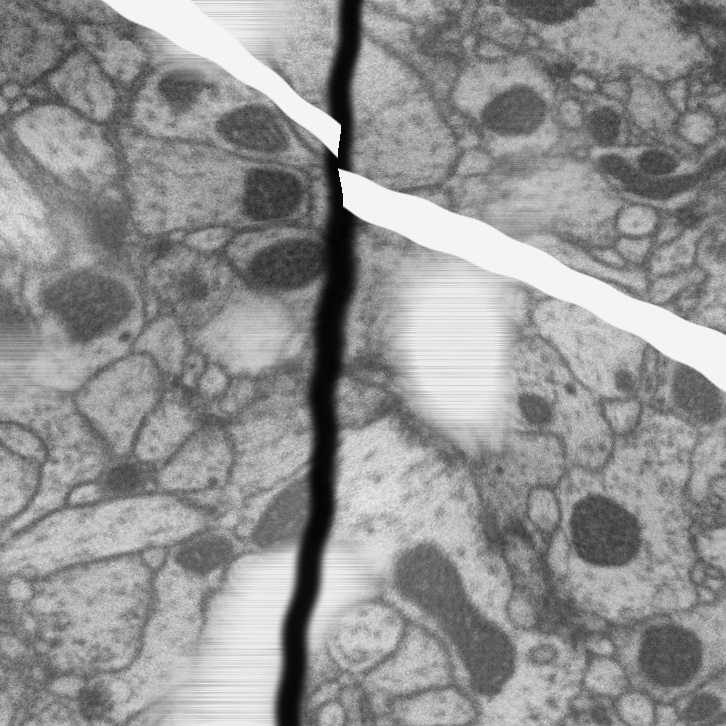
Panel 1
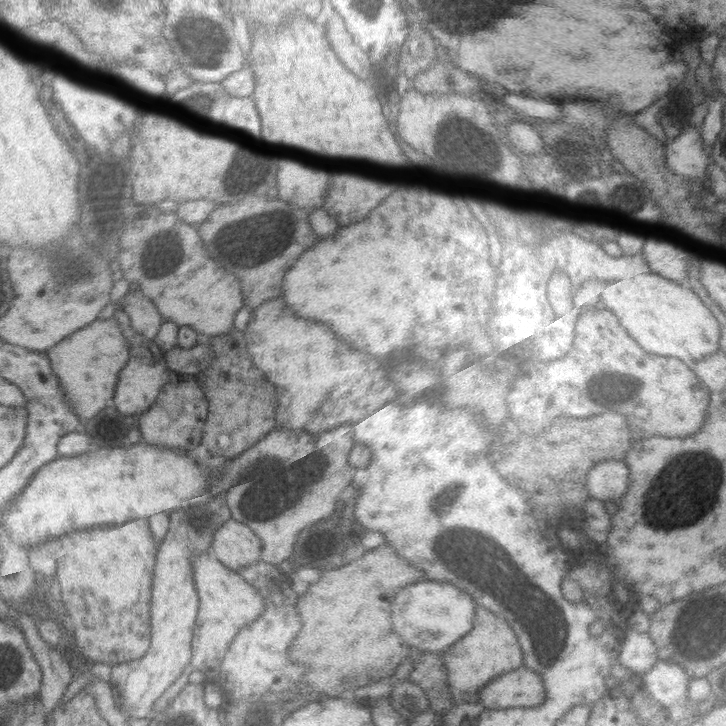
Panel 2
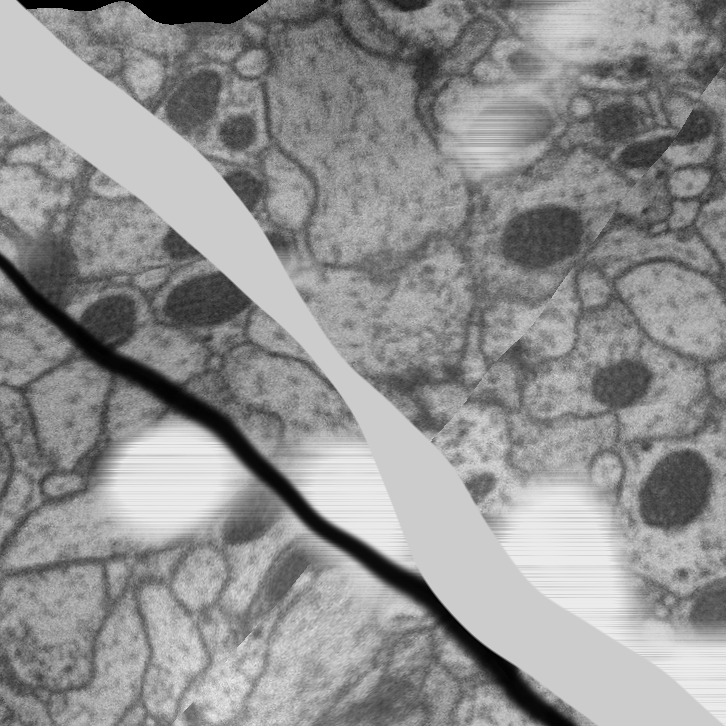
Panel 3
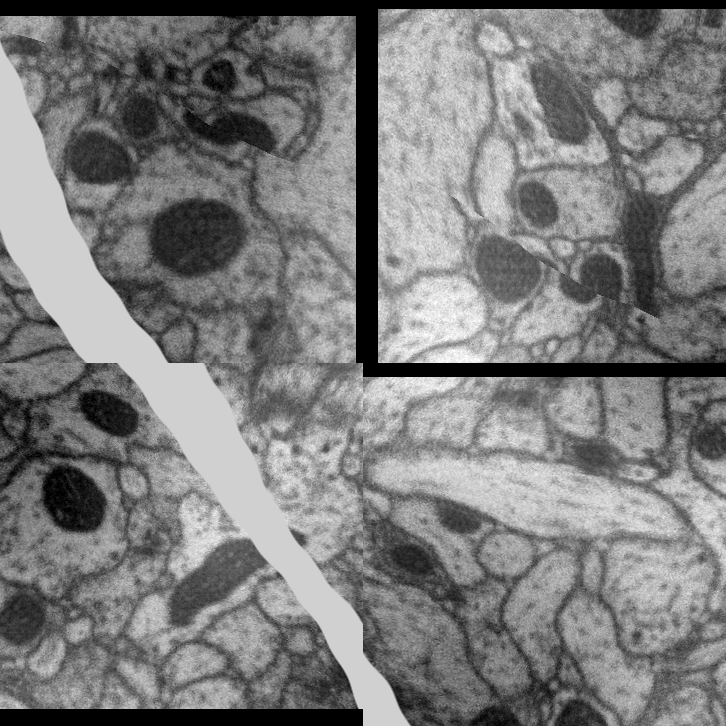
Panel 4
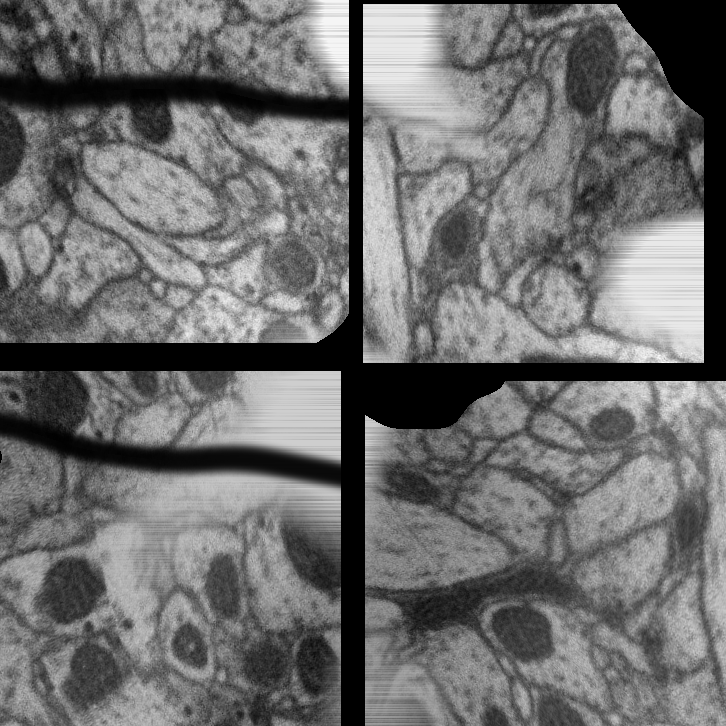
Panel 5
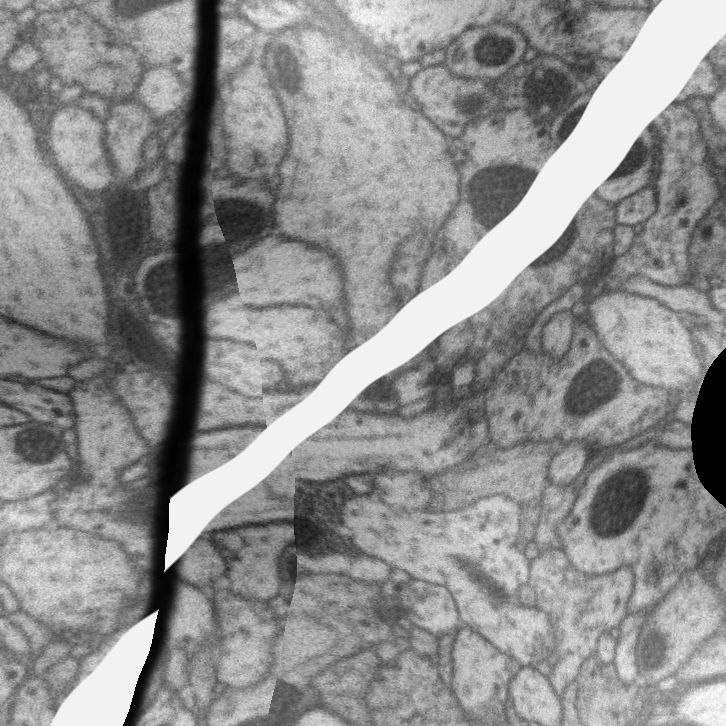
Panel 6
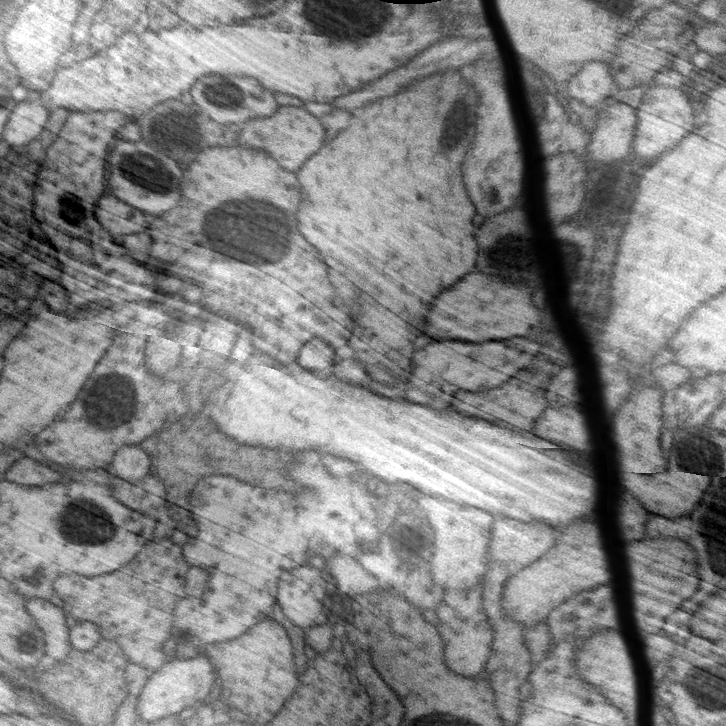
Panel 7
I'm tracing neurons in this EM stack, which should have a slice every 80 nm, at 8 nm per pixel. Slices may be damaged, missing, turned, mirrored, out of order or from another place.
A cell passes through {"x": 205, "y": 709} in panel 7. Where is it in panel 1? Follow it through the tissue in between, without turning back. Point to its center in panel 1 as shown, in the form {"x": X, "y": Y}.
{"x": 422, "y": 664}

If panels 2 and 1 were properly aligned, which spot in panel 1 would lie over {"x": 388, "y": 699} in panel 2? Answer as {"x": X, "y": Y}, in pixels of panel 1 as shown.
{"x": 318, "y": 713}

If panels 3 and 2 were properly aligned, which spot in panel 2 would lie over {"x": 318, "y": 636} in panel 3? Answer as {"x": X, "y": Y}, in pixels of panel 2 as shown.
{"x": 340, "y": 616}

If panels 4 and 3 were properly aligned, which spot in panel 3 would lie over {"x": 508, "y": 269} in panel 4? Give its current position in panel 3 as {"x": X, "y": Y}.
{"x": 212, "y": 296}

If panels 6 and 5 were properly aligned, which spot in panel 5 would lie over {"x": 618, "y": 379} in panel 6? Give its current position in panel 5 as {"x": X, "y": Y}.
{"x": 166, "y": 143}

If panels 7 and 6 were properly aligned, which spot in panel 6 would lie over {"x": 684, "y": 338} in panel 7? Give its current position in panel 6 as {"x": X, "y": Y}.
{"x": 51, "y": 358}

